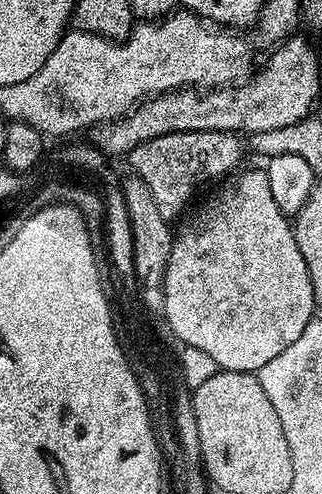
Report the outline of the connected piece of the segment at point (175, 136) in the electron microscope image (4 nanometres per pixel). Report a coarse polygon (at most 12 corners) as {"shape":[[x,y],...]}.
{"shape":[[182,131],[127,153],[172,223],[241,168],[237,134]]}

